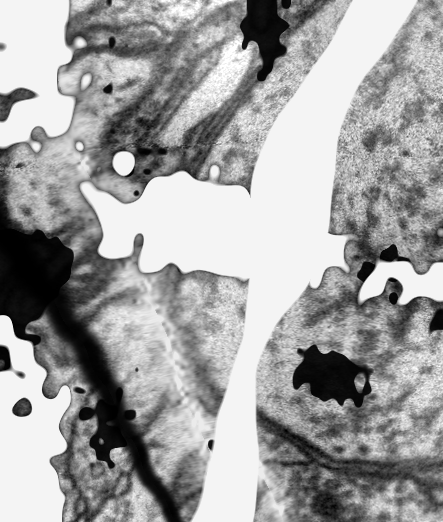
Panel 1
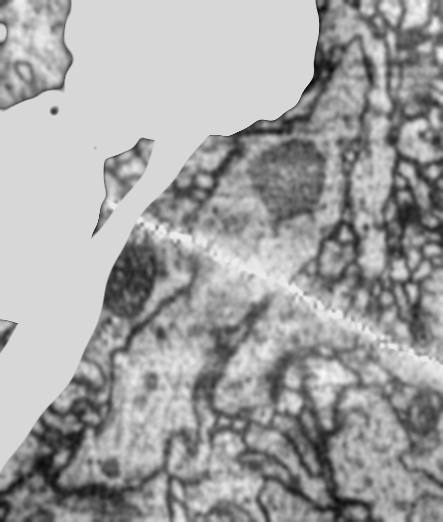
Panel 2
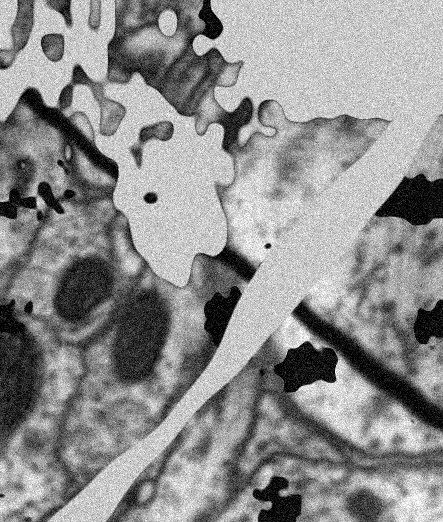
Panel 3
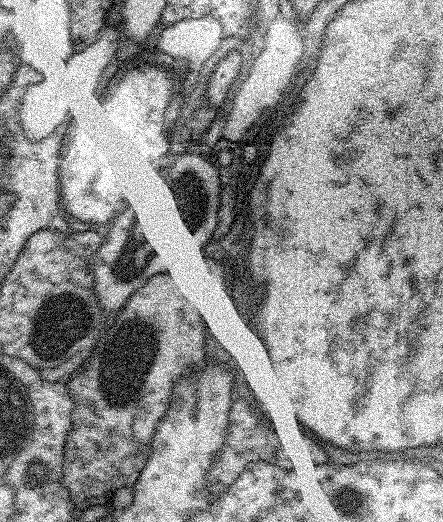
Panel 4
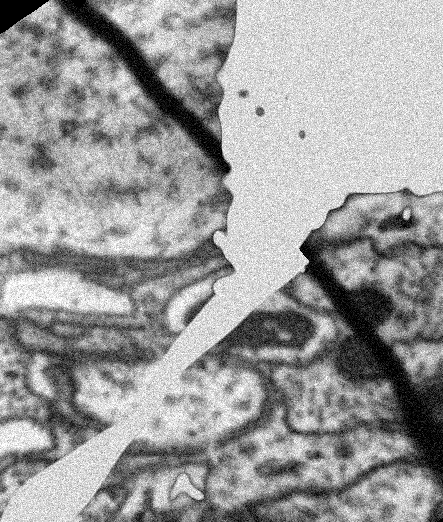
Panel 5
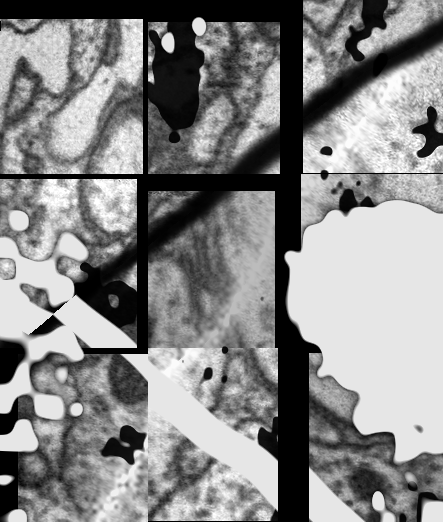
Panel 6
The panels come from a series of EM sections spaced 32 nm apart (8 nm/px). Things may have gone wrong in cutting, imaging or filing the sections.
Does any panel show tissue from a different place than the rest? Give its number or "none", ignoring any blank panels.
2

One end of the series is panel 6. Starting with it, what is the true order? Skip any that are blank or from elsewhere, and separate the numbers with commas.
6, 4, 3, 5, 1

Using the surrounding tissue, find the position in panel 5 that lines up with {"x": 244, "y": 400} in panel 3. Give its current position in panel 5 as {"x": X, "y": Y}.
{"x": 336, "y": 216}

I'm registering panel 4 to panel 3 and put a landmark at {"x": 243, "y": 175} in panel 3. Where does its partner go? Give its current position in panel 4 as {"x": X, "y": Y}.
{"x": 292, "y": 167}

